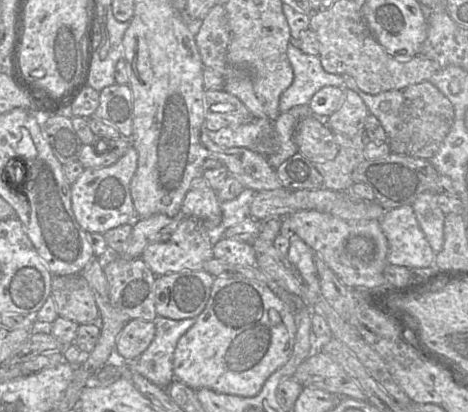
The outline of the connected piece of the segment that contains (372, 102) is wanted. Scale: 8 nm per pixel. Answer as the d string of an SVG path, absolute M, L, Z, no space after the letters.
M342 74L342 76L344 87L353 90L362 98L370 113L380 121L388 138L396 136L401 128L400 109L404 103L402 90L390 90L371 95L358 87L352 76L347 74Z

